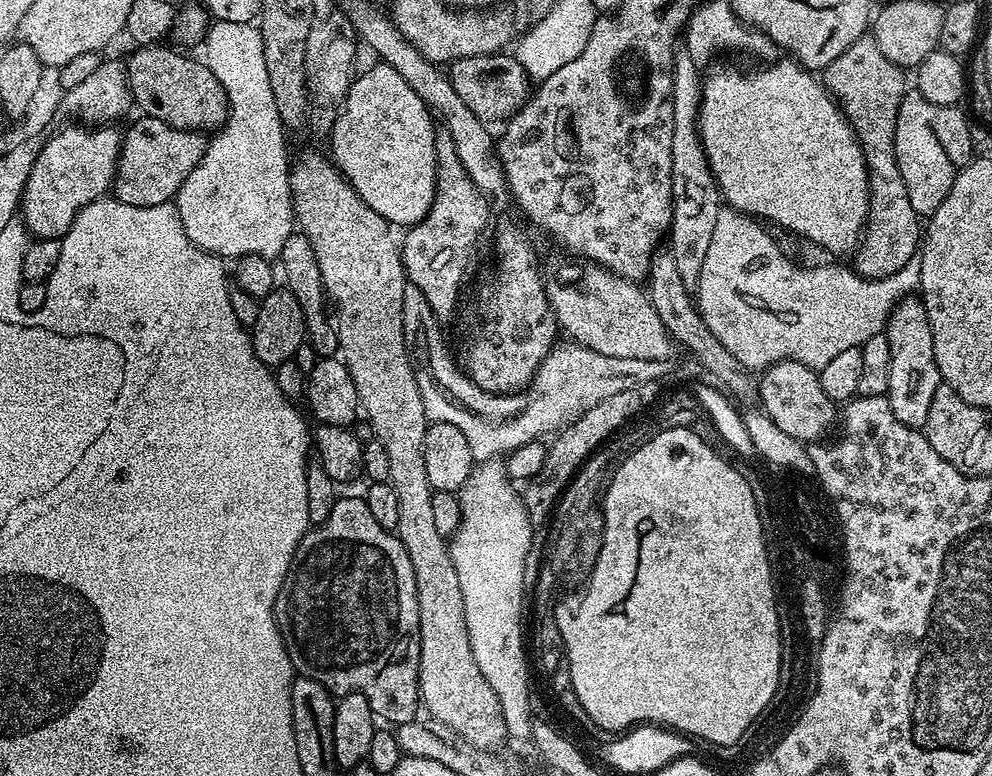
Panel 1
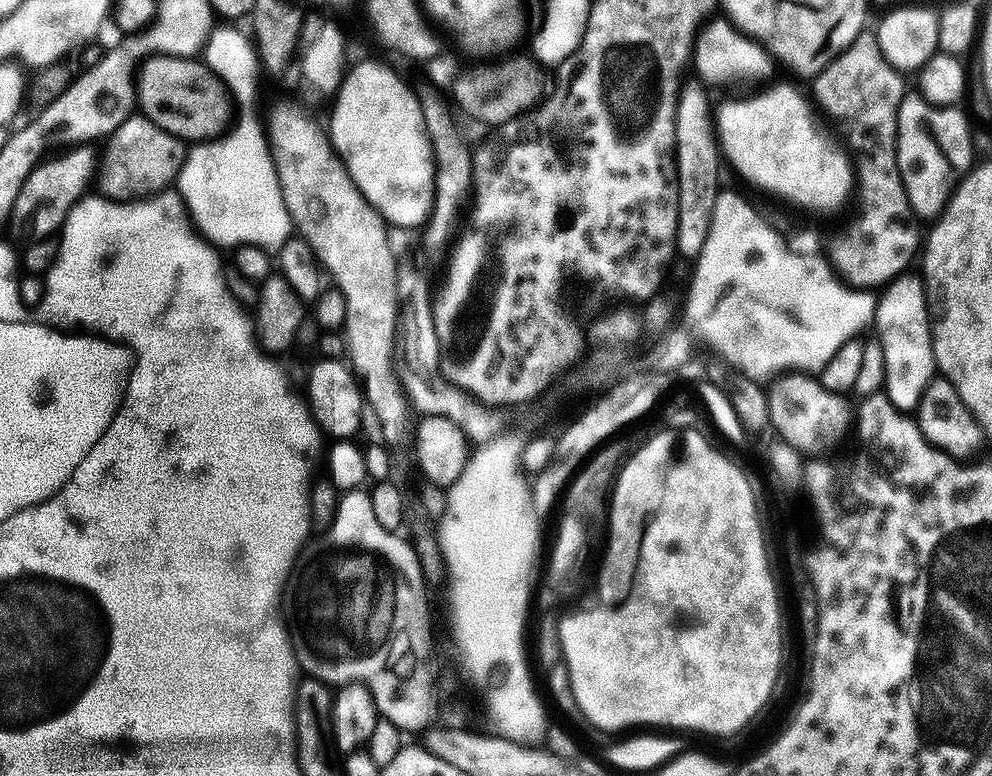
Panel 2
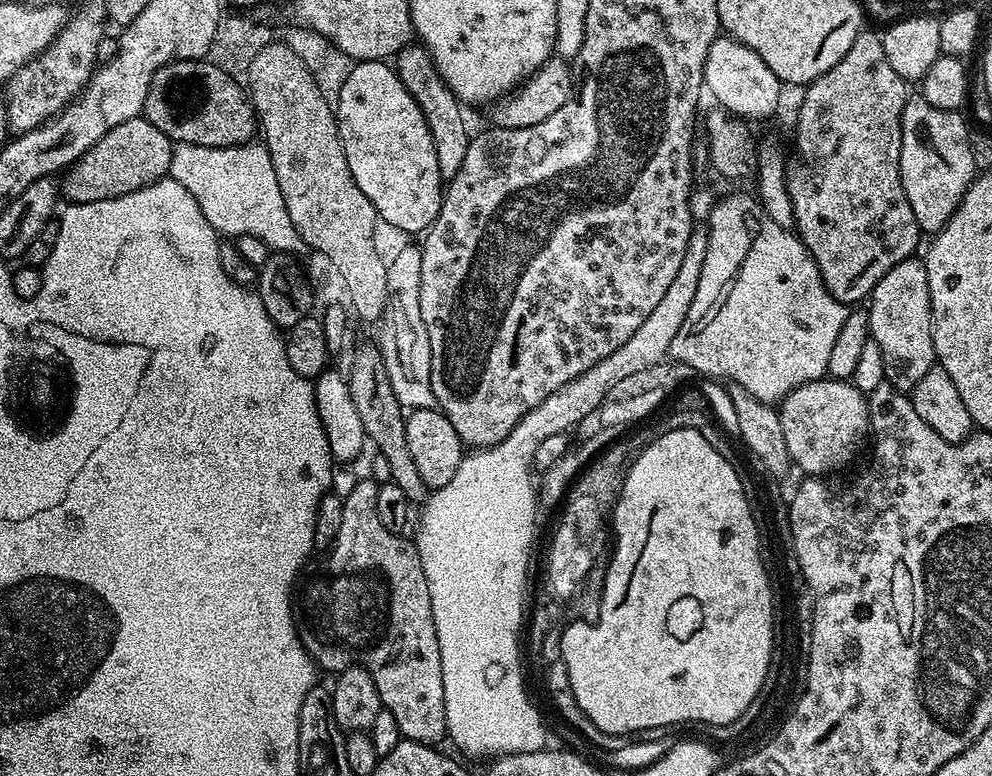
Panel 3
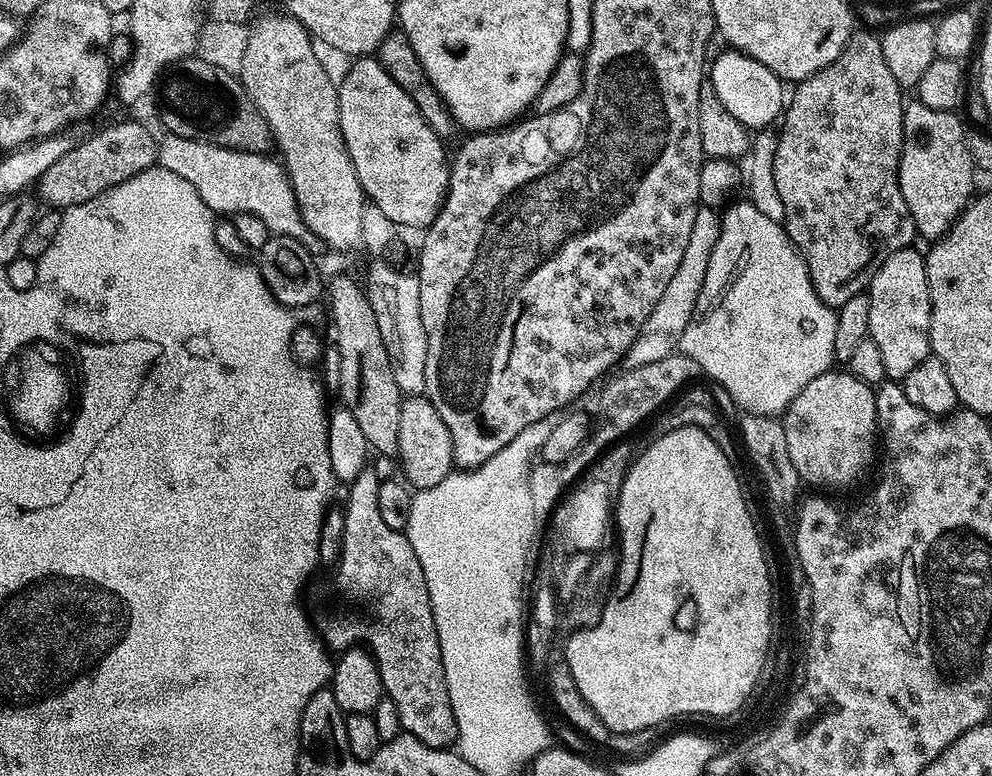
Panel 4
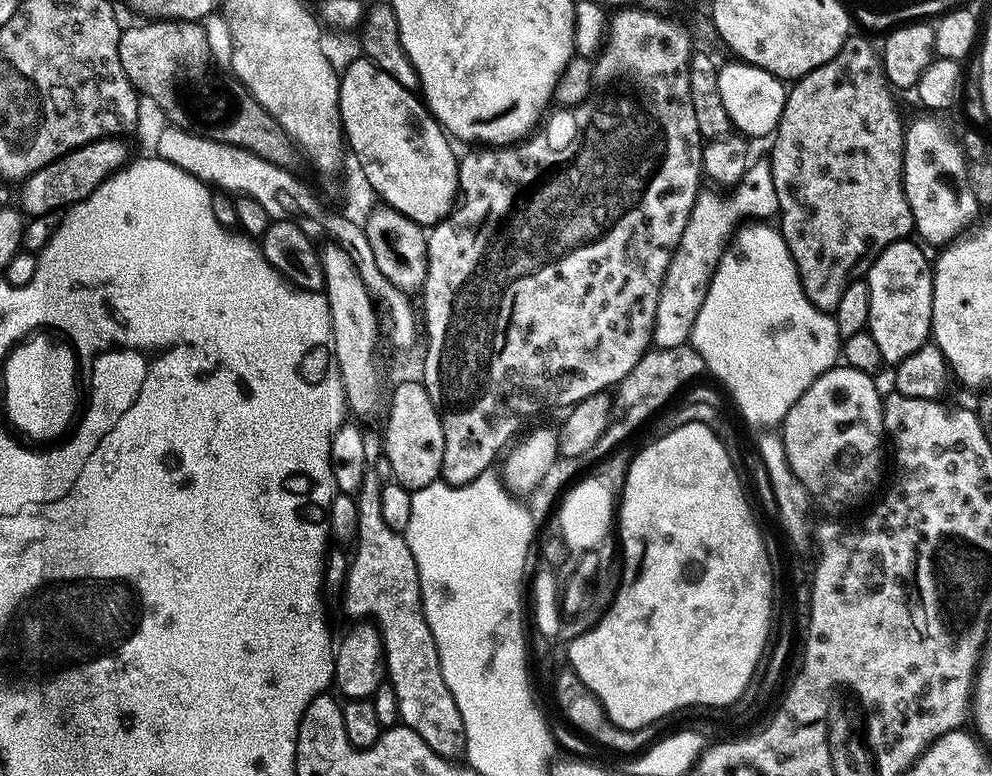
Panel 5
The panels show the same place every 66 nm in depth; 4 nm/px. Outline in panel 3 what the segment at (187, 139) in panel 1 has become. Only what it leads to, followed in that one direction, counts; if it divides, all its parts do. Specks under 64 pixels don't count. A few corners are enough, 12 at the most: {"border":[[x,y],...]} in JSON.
{"border":[[136,116],[63,173],[85,204],[169,175],[174,141]]}

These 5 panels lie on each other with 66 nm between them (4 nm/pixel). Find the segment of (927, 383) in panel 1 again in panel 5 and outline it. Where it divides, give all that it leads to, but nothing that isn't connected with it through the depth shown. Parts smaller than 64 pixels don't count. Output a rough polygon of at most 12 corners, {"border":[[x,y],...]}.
{"border":[[899,240],[870,266],[872,335],[885,365],[932,334],[933,261]]}

